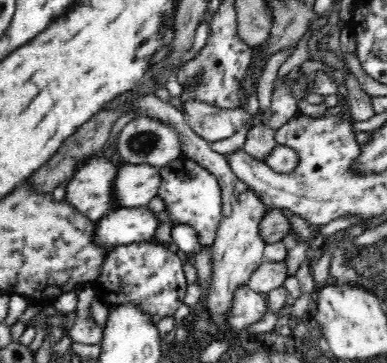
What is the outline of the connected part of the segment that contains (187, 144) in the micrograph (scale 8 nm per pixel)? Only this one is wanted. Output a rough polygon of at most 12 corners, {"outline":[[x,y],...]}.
{"outline":[[169,100],[132,110],[182,134],[184,156],[221,188],[206,304],[224,323],[233,291],[262,265],[264,202]]}

